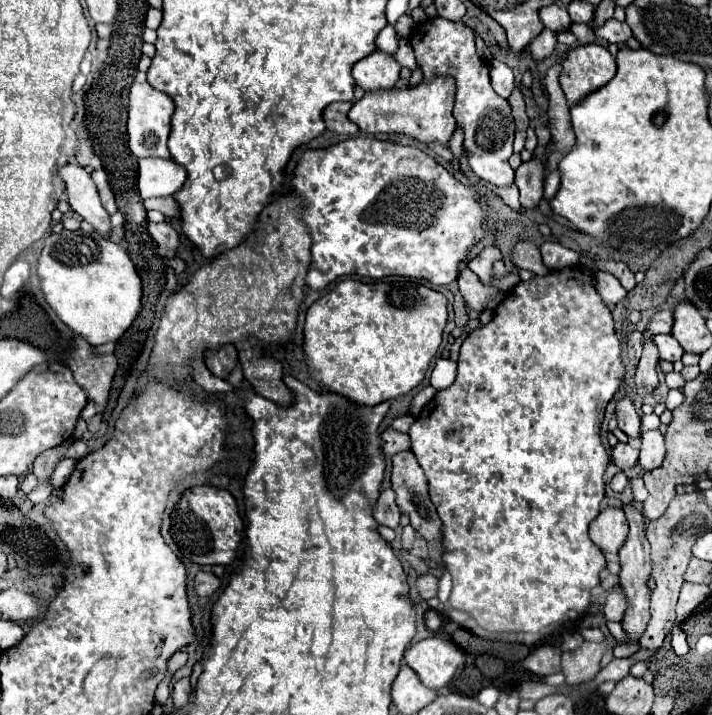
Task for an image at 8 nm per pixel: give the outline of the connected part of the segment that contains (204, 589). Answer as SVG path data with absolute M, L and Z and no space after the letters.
M199 571L195 575L195 593L199 597L209 597L217 591L219 587L219 579L211 573L211 571Z

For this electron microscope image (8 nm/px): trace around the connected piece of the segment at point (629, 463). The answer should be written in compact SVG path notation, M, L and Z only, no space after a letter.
M617 443L617 445L613 447L611 455L613 455L613 463L615 463L621 471L625 471L625 469L629 469L629 467L633 467L633 465L637 463L637 459L639 459L639 449L637 449L635 445L631 445L631 443Z

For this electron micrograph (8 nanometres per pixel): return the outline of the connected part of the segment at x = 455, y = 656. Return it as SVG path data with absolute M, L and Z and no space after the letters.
M429 637L405 651L405 663L423 679L431 689L449 685L459 665L465 663L465 651L447 637Z

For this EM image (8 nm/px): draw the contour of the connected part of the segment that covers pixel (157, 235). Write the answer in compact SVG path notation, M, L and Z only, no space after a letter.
M149 223L149 235L153 237L153 241L163 247L163 249L177 249L179 245L179 235L177 231L169 225L169 223Z

